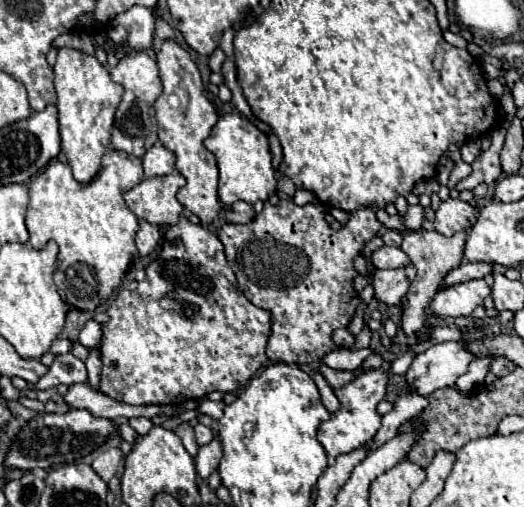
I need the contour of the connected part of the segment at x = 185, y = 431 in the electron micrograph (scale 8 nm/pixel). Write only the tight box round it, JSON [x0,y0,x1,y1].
[174,422,198,458]

